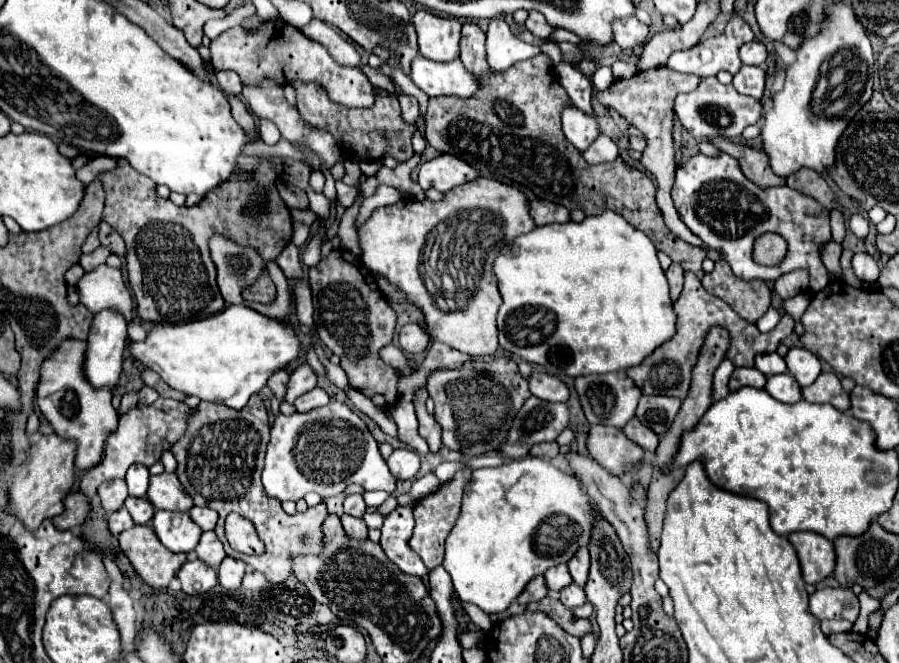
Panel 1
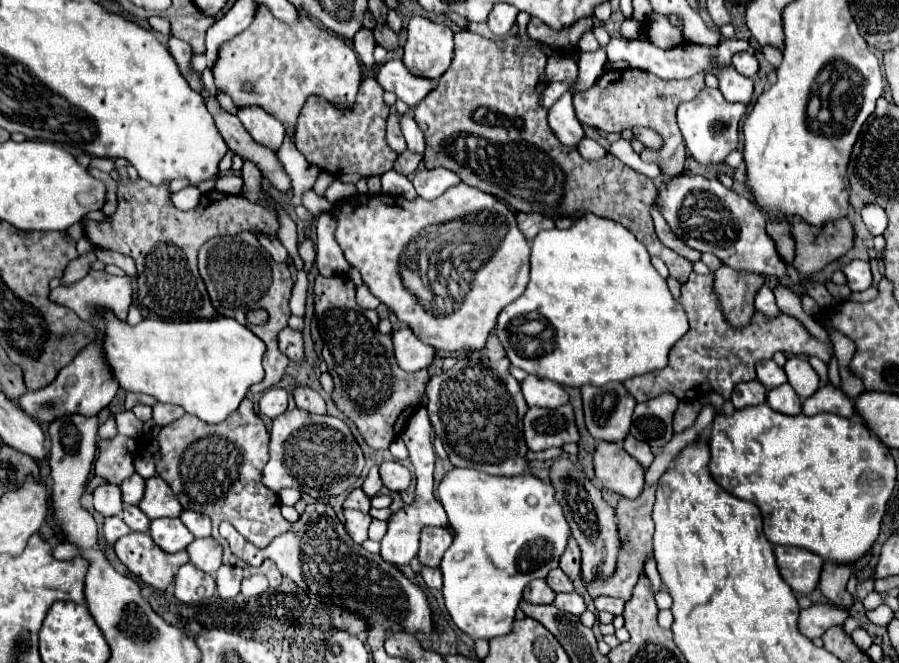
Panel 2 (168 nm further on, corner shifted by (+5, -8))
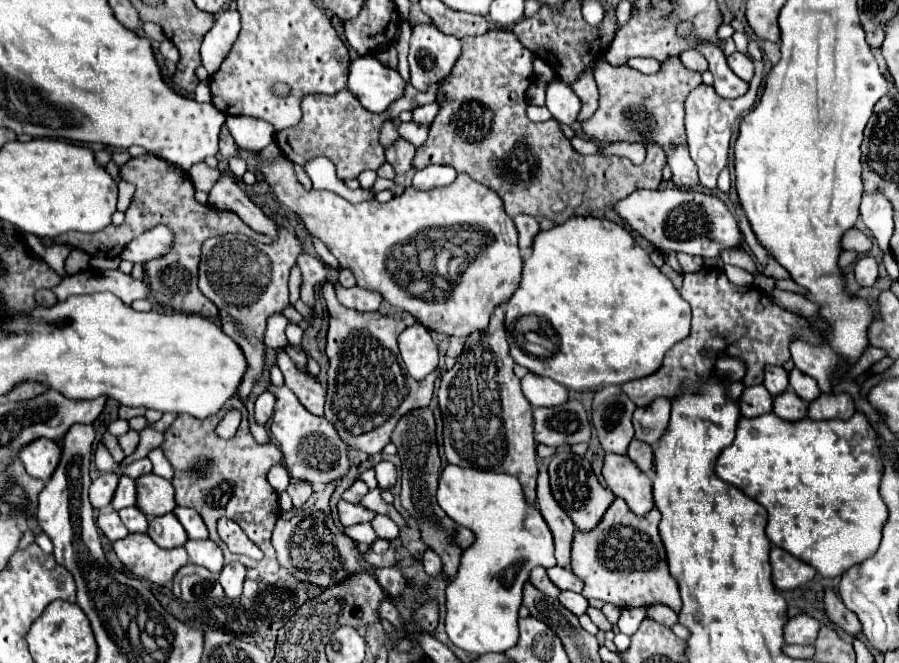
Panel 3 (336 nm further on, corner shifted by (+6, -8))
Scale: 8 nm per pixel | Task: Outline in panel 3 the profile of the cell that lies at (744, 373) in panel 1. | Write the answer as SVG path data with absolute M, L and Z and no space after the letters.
M764 385L746 387L740 397L740 409L744 417L760 417L772 411L772 395L766 391Z

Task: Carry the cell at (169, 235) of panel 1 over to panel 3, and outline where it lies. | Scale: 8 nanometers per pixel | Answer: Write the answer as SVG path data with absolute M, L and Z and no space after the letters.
M150 155L134 157L126 165L120 167L120 173L142 173L142 177L134 181L138 185L138 191L136 191L132 205L126 211L126 221L122 225L110 225L104 231L90 235L88 239L80 239L80 233L66 233L66 235L60 235L60 239L42 239L42 243L46 247L50 247L54 243L70 245L74 249L80 249L80 251L92 255L92 257L118 257L124 251L124 247L134 237L138 237L142 231L146 231L158 223L164 223L174 231L176 239L174 239L170 255L164 255L160 259L146 263L146 275L148 275L148 285L150 285L152 297L156 301L160 301L162 305L172 307L176 311L198 313L208 319L216 319L218 307L210 299L206 299L198 289L198 261L200 261L202 243L214 235L226 235L226 233L238 233L238 231L242 235L254 237L262 243L272 243L272 241L266 235L254 233L236 213L216 211L212 207L208 209L208 205L198 203L194 199L194 185L190 181L190 175L186 175L186 171L166 163L160 157L150 157Z

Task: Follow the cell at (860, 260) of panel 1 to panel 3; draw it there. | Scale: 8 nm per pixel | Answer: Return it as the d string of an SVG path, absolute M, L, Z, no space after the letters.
M864 255L856 261L854 265L854 273L856 273L856 281L864 287L872 287L874 281L878 279L878 263L874 257Z

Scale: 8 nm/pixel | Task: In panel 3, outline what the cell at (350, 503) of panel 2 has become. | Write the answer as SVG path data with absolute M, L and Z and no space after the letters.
M356 479L356 481L344 491L342 499L344 499L344 501L350 501L350 503L360 503L360 499L362 499L366 493L368 493L366 483L364 483L362 479Z

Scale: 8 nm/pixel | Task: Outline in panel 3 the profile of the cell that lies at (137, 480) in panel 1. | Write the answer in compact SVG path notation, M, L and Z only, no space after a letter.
M120 477L120 483L118 483L118 489L114 493L114 499L112 499L112 509L114 511L120 511L124 507L132 507L136 503L136 485L134 485L134 479L130 477Z

